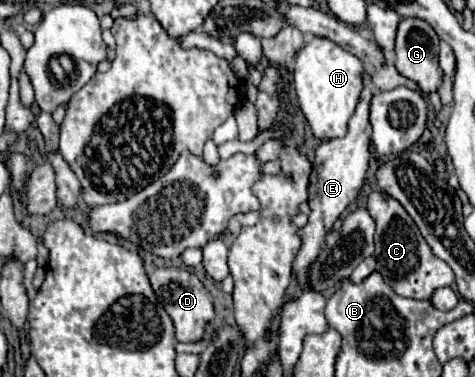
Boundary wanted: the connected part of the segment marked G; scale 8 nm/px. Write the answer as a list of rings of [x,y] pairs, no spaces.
[[[402,18],[400,28],[398,28],[398,36],[396,36],[396,70],[404,78],[416,82],[418,90],[424,96],[436,92],[442,84],[442,70],[438,66],[438,52],[440,52],[438,42],[440,40],[438,40],[434,28],[430,24],[424,24],[424,20]]]

